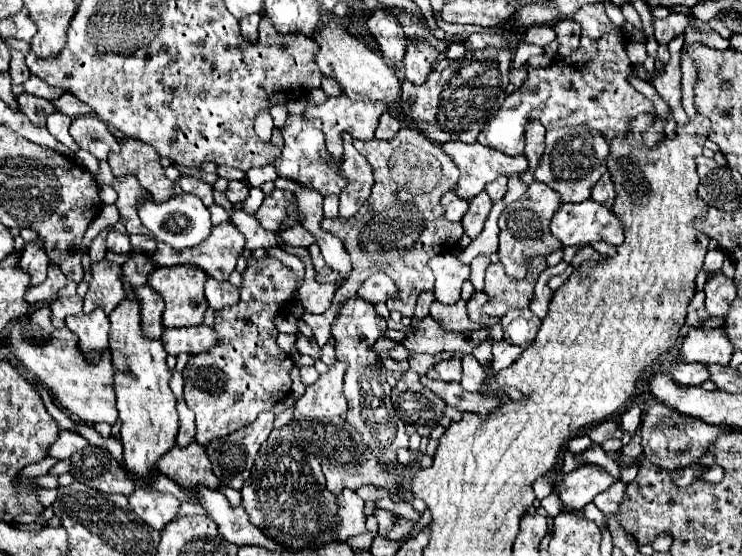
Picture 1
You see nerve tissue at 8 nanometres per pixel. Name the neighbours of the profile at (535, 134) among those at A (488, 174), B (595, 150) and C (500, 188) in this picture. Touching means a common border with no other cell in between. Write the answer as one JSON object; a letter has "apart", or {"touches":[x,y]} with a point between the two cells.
{"A":{"touches":[527,163]},"B":{"touches":[541,156]},"C":"apart"}

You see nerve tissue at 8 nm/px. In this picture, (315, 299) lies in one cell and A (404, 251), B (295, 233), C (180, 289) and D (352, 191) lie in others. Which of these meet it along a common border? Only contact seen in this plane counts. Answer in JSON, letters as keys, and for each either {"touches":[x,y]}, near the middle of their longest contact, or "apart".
{"A":{"touches":[327,309]},"B":{"touches":[297,246]},"C":"apart","D":"apart"}

